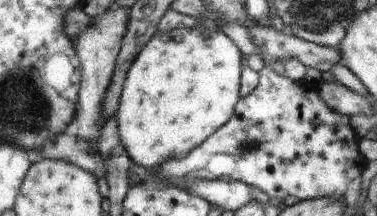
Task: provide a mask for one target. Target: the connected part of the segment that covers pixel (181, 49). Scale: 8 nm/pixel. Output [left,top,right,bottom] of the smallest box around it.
[114,28,244,169]

